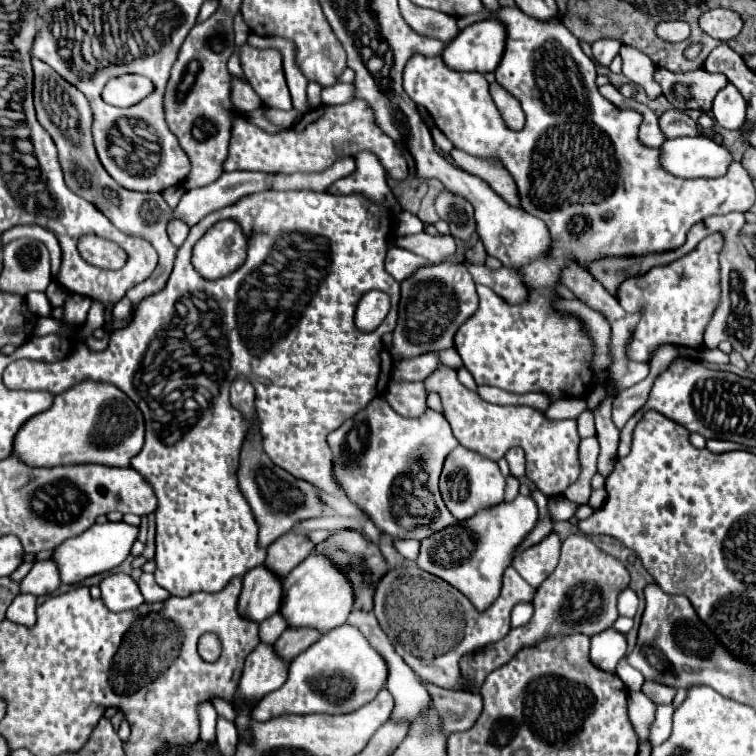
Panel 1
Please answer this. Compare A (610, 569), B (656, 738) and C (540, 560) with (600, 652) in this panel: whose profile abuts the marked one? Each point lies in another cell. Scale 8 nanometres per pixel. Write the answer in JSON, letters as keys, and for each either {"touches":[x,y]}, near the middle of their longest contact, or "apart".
{"A":{"touches":[601,631]},"B":"apart","C":"apart"}

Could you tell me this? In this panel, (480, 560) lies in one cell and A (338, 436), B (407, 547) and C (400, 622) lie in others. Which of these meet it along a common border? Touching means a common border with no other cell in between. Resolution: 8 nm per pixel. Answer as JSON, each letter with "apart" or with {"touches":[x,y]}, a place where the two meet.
{"A":{"touches":[440,530]},"B":{"touches":[419,551]},"C":{"touches":[461,591]}}

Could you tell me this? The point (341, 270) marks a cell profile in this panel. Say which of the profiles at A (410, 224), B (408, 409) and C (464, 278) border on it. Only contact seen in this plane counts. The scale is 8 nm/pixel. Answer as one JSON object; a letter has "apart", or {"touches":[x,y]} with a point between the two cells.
{"A":{"touches":[392,224]},"B":{"touches":[386,388]},"C":{"touches":[397,307]}}

